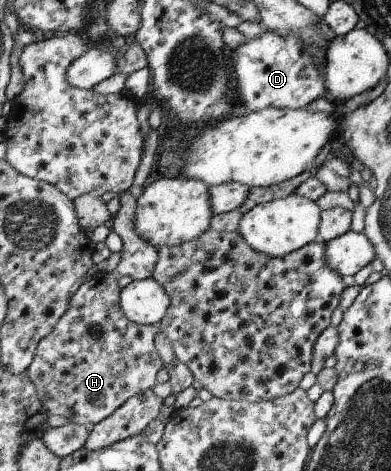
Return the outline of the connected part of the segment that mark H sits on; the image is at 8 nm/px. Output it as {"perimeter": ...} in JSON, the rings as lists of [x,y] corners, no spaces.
{"perimeter":[[[126,191],[119,198],[121,207],[109,222],[111,230],[123,241],[121,259],[111,273],[99,272],[88,282],[82,283],[70,303],[70,314],[58,323],[58,330],[37,346],[38,362],[29,366],[26,374],[37,387],[37,395],[49,415],[60,414],[69,422],[88,426],[97,425],[120,409],[129,398],[153,389],[156,374],[162,368],[161,355],[154,348],[154,336],[160,326],[133,323],[118,304],[118,279],[132,276],[134,280],[153,276],[159,254],[158,248],[142,240],[135,233],[134,217],[137,200]]]}

